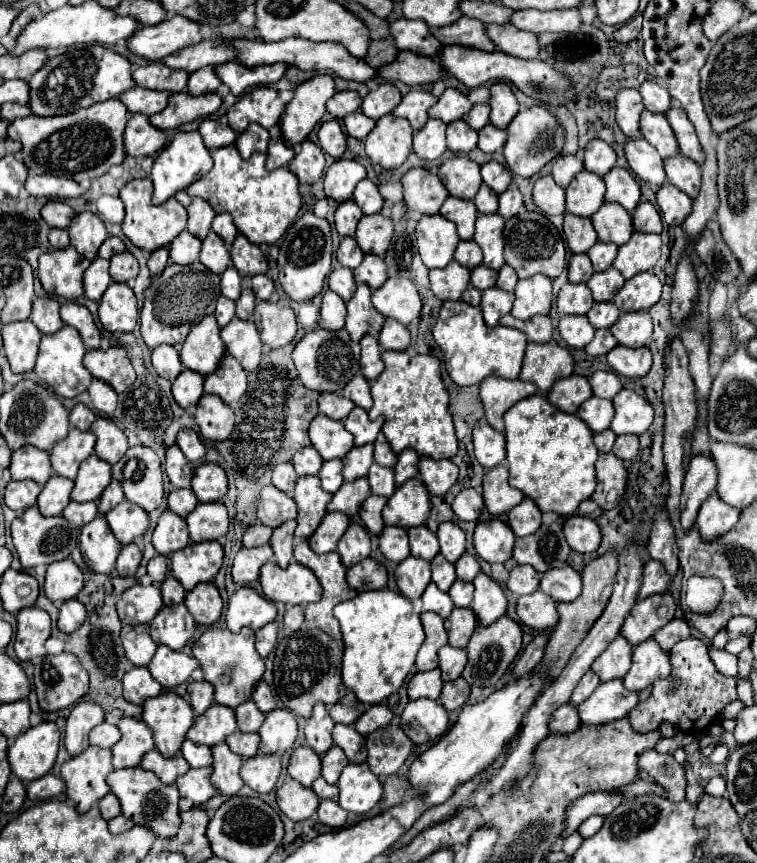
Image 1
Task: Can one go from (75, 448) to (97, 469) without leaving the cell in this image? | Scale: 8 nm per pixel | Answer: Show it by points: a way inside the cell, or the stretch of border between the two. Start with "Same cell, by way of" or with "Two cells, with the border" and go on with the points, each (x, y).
Two cells, with the border (74, 481), (76, 479), (80, 464), (93, 453)

